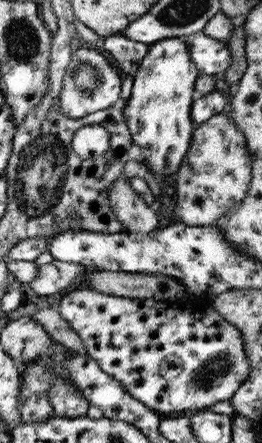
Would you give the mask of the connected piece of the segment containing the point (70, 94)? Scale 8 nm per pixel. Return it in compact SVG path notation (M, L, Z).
M83 45L79 49L72 50L72 58L67 65L63 87L59 94L59 113L63 117L79 121L96 112L107 110L111 105L117 105L121 93L121 75L111 62L101 53L99 47L89 48Z

